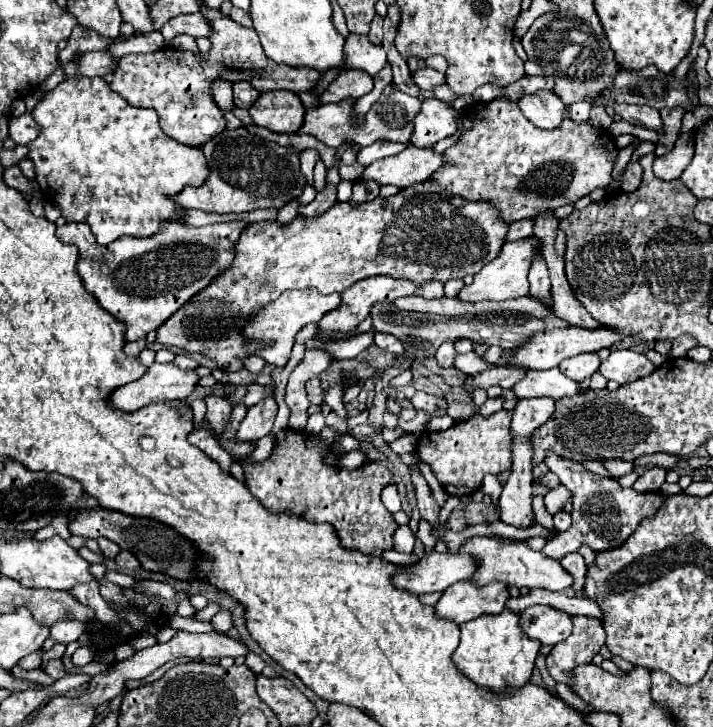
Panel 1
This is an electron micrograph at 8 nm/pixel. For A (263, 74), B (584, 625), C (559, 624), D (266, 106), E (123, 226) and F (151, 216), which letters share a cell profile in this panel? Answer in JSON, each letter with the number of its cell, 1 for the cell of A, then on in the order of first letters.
{"A":1,"B":2,"C":3,"D":4,"E":5,"F":5}

